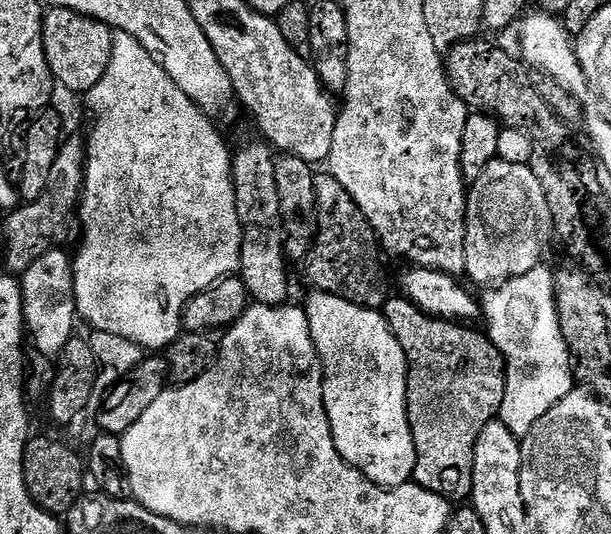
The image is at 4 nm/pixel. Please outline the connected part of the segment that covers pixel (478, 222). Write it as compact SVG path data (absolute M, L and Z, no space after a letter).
M496 157L486 164L482 176L475 179L468 196L468 212L464 216L464 269L481 288L497 287L514 277L530 272L541 265L544 254L544 229L549 229L546 192L529 164L510 164L510 160Z

